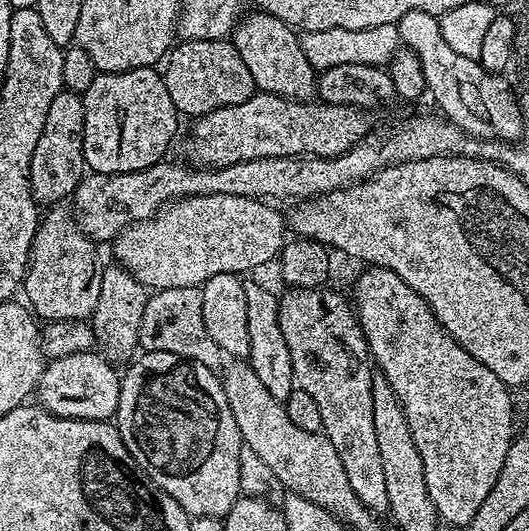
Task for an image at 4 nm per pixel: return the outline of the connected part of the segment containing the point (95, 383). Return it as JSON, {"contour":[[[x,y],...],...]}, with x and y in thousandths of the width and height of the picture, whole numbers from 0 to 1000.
{"contour":[[[181,659],[151,661],[134,665],[134,672],[112,672],[87,682],[85,701],[78,716],[70,721],[66,734],[68,750],[76,765],[100,782],[110,782],[121,789],[187,789],[206,793],[219,783],[221,765],[225,763],[225,733],[229,731],[229,706],[223,693],[208,684],[197,669]]]}

